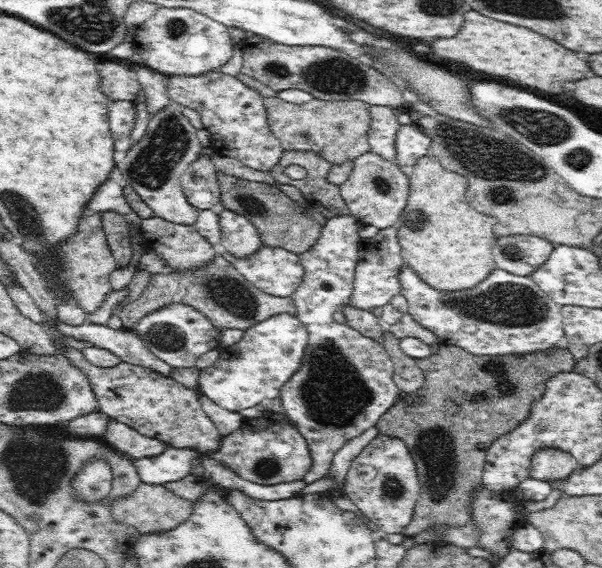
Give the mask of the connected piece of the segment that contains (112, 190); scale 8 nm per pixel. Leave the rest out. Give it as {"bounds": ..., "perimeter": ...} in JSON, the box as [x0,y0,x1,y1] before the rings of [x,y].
{"bounds":[83,178,142,225],"perimeter":[[[113,178],[105,179],[105,183],[99,185],[95,192],[95,195],[87,203],[83,215],[87,216],[101,211],[116,211],[124,215],[128,223],[140,225],[142,218],[135,213],[131,213],[132,209],[124,197],[124,188],[117,184]]]}

